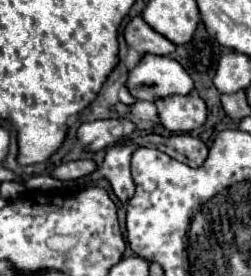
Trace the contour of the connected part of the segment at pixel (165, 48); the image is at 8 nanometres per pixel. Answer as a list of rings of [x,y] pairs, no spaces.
[[[134,16],[126,28],[124,28],[124,40],[128,46],[132,46],[134,50],[142,52],[154,52],[160,56],[168,56],[174,52],[174,44],[170,40],[166,40],[162,34],[158,34],[156,30],[152,30],[142,16]]]

